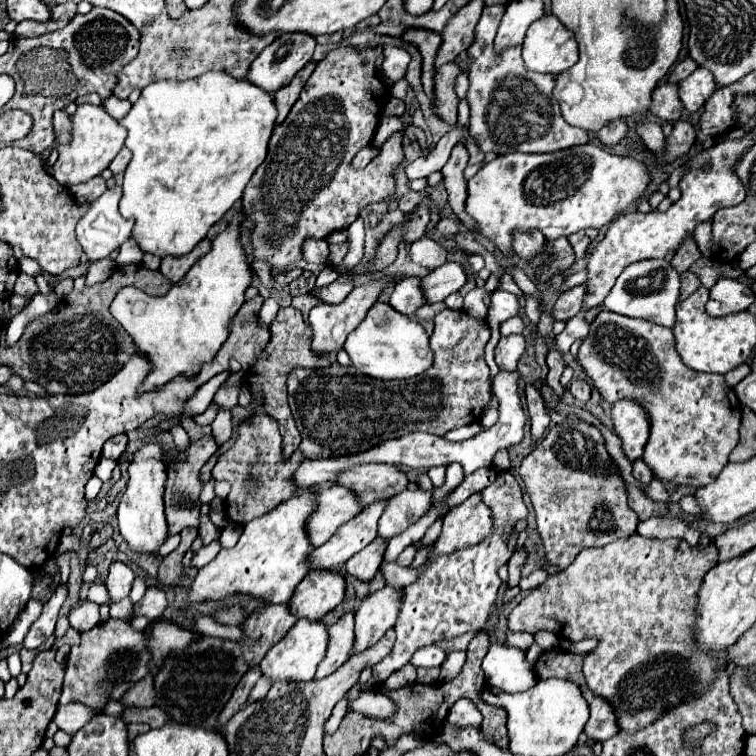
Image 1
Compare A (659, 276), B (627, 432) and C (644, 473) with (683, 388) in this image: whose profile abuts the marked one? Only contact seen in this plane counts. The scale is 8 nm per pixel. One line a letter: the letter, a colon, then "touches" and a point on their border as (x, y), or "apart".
A: touches (636, 317)
B: touches (648, 414)
C: touches (648, 465)

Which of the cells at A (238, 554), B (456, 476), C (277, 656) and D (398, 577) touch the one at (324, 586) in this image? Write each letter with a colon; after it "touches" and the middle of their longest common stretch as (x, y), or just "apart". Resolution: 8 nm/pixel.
A: touches (297, 584)
B: apart
C: touches (309, 618)
D: apart

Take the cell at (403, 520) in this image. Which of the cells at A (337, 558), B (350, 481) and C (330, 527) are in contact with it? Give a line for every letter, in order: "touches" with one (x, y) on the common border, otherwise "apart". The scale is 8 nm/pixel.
A: touches (380, 516)
B: touches (396, 493)
C: apart

